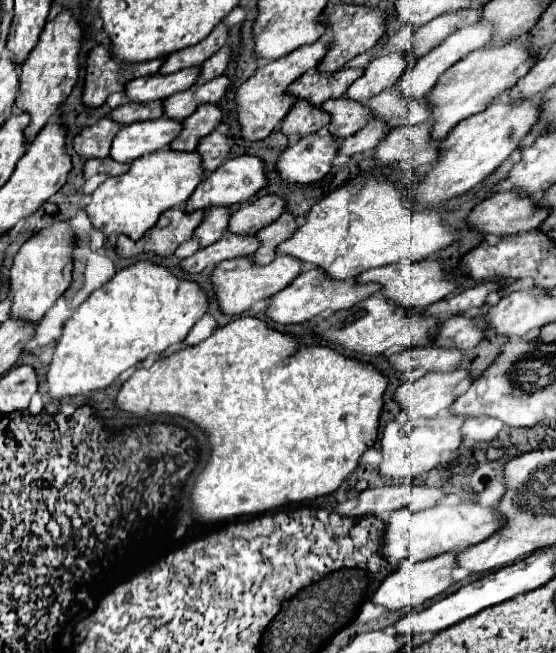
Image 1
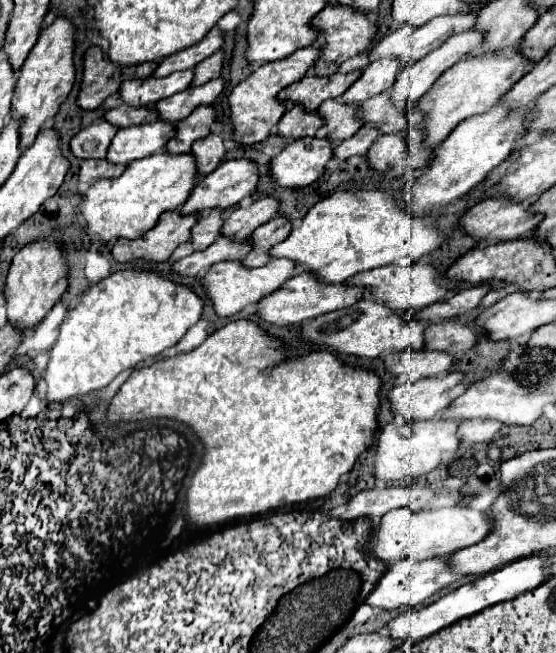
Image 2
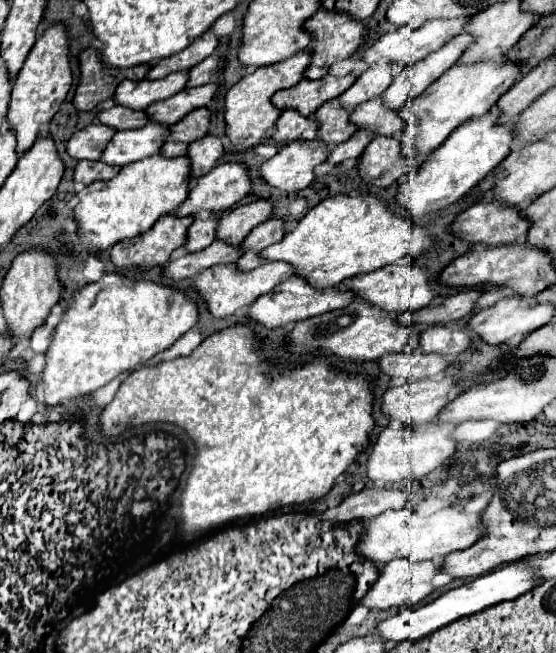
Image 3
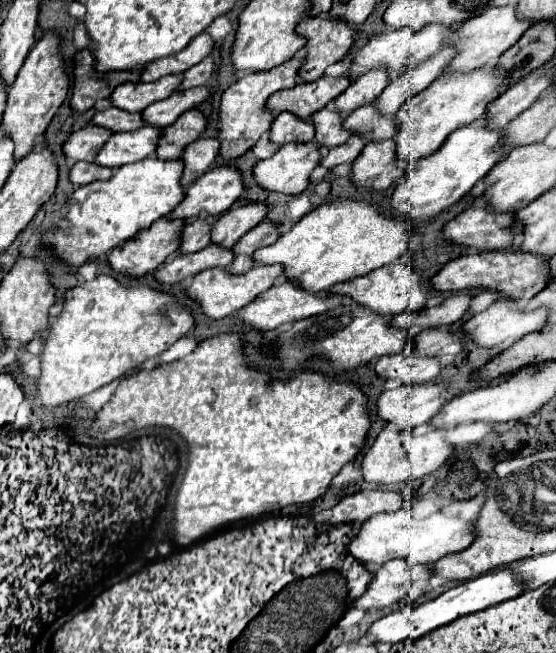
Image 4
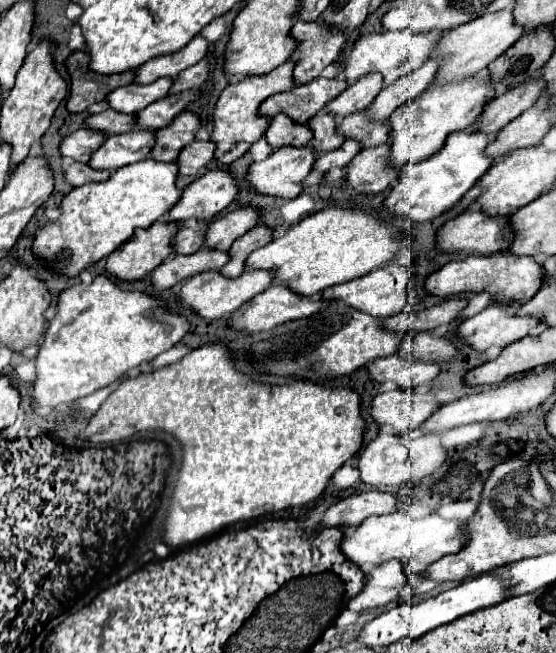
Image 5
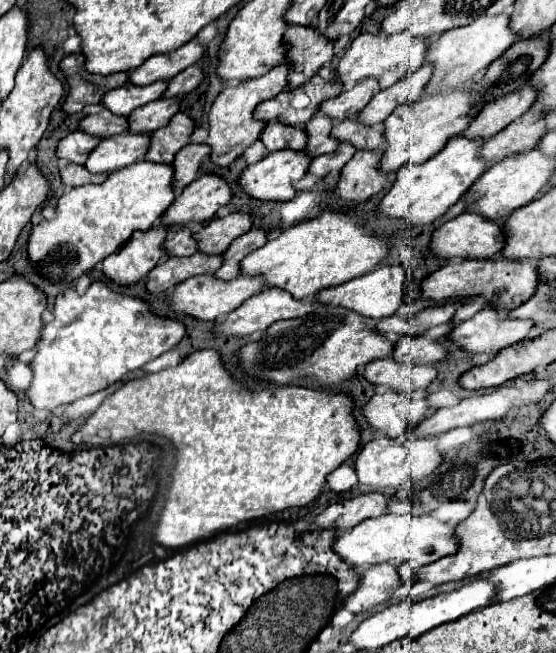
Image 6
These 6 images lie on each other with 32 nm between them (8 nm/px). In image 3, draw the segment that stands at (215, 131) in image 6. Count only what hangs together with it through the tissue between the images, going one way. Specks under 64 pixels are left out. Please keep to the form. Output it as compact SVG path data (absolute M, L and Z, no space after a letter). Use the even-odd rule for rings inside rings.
M298 52L292 58L276 64L276 66L268 66L268 68L258 68L250 74L246 74L240 82L236 82L224 96L224 122L226 122L226 136L230 140L230 148L224 148L226 154L236 154L236 152L244 152L250 146L256 146L262 136L266 132L270 132L280 116L280 110L276 106L272 106L270 98L274 92L282 90L282 88L290 88L292 84L302 80L304 68L310 62L310 54L308 52Z

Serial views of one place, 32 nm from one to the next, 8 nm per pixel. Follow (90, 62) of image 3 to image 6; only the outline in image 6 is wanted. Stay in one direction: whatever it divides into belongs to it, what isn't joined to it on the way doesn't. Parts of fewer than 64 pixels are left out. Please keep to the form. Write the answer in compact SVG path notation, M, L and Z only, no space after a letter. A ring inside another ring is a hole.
M82 54L64 56L60 62L60 70L68 80L68 96L60 106L66 114L80 112L86 104L98 104L106 92L128 82L126 72L108 74L108 76L86 72Z

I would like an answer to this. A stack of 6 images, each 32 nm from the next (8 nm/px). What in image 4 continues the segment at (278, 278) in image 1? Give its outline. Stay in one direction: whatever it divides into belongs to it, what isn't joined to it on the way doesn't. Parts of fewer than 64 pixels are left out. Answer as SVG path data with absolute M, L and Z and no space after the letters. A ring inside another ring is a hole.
M274 264L274 266L256 266L240 276L232 276L228 274L224 268L210 268L210 270L204 270L200 274L196 274L192 278L192 284L184 288L186 296L196 302L202 310L204 316L208 318L224 318L224 316L230 316L234 314L236 310L240 310L244 304L248 304L250 300L254 300L258 294L262 294L264 290L268 290L276 278L280 278L284 272L284 268L280 268L280 264Z

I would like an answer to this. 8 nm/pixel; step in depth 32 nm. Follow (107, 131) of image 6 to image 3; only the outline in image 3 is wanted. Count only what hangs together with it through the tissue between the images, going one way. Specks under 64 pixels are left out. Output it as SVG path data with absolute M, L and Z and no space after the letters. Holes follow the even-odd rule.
M114 106L110 110L104 110L104 112L98 112L96 114L96 122L100 124L106 124L114 130L132 130L132 128L142 128L146 126L150 120L146 116L144 110L128 110L124 106Z

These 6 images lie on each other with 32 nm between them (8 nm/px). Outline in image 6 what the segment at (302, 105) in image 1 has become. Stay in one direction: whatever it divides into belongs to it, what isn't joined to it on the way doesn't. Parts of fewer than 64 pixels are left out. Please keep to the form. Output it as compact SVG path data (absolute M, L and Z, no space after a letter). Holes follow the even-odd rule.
M278 122L266 124L264 132L260 134L262 144L266 146L268 152L276 150L304 150L306 148L306 132L304 130L294 130L292 126L284 126Z

